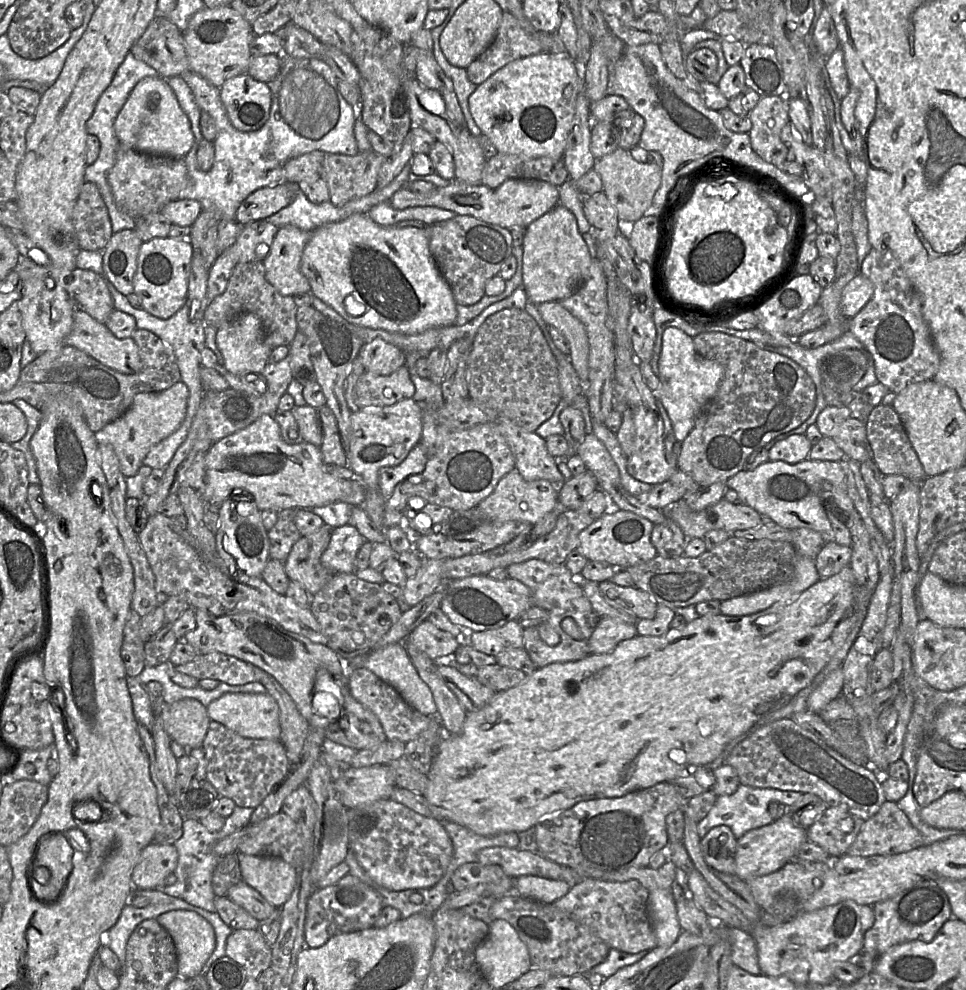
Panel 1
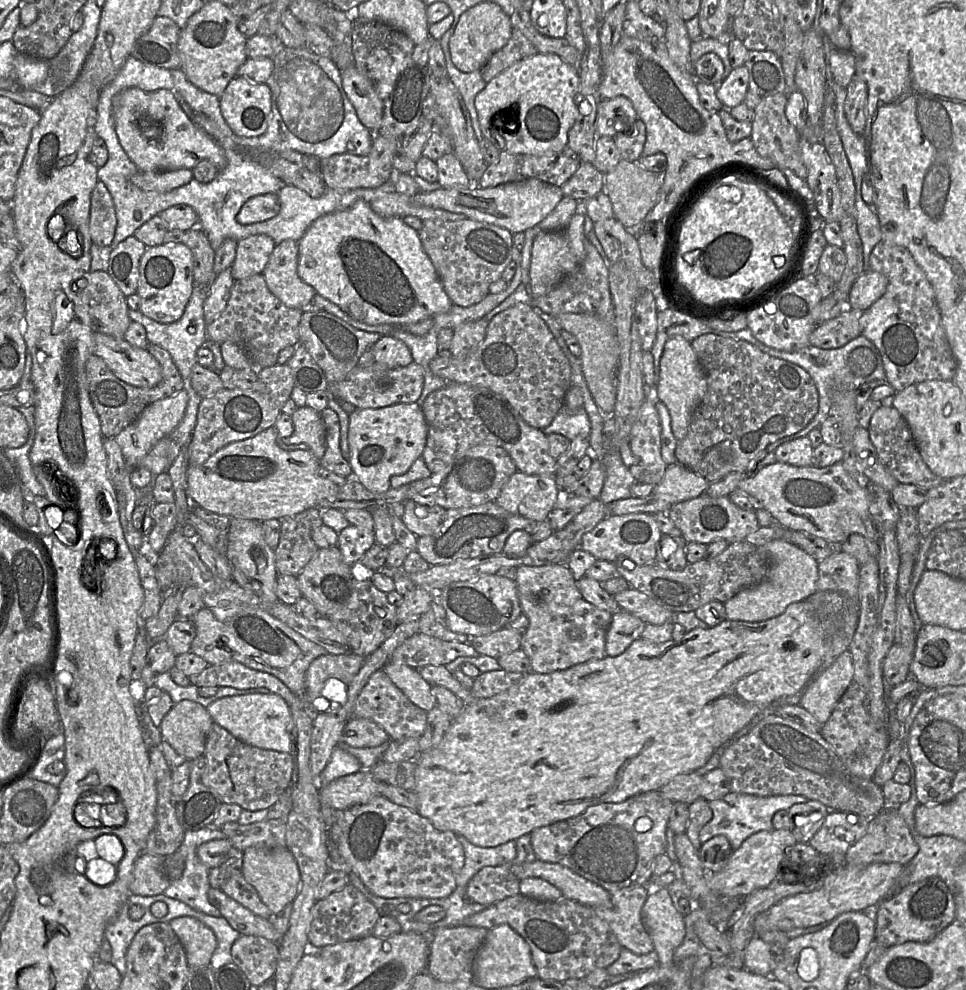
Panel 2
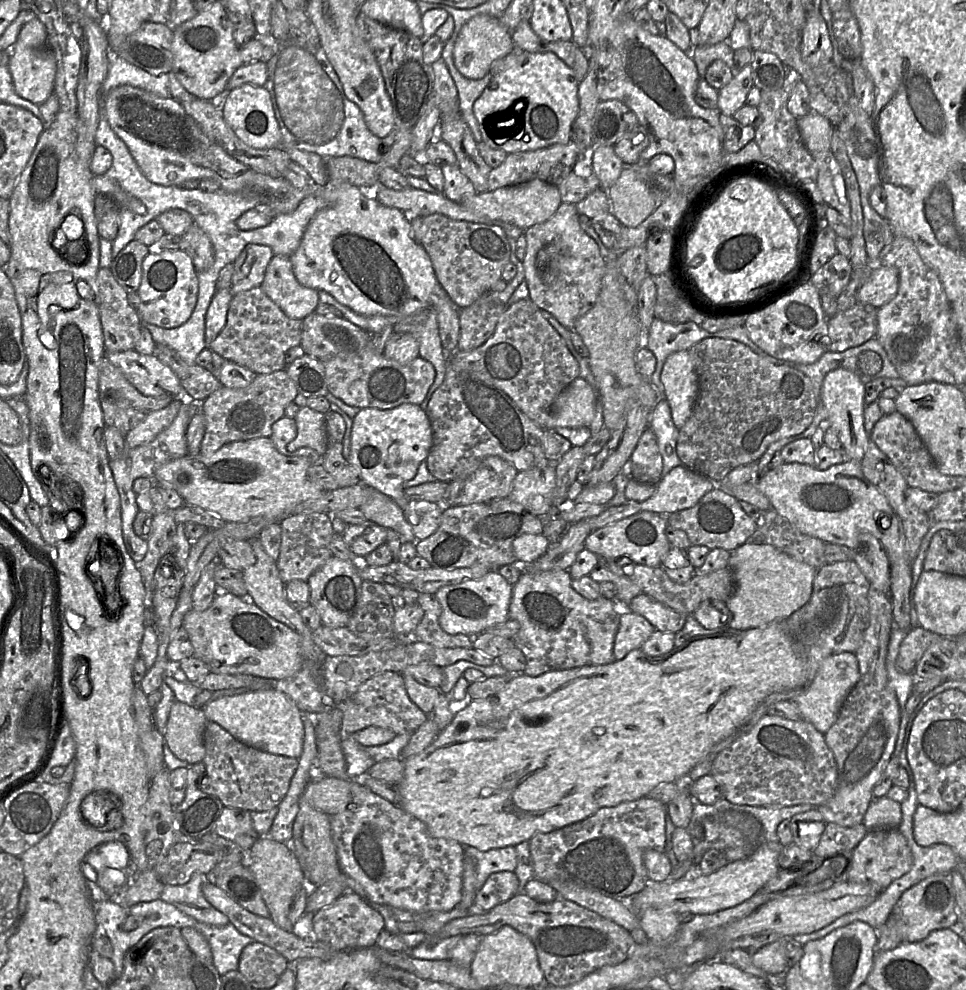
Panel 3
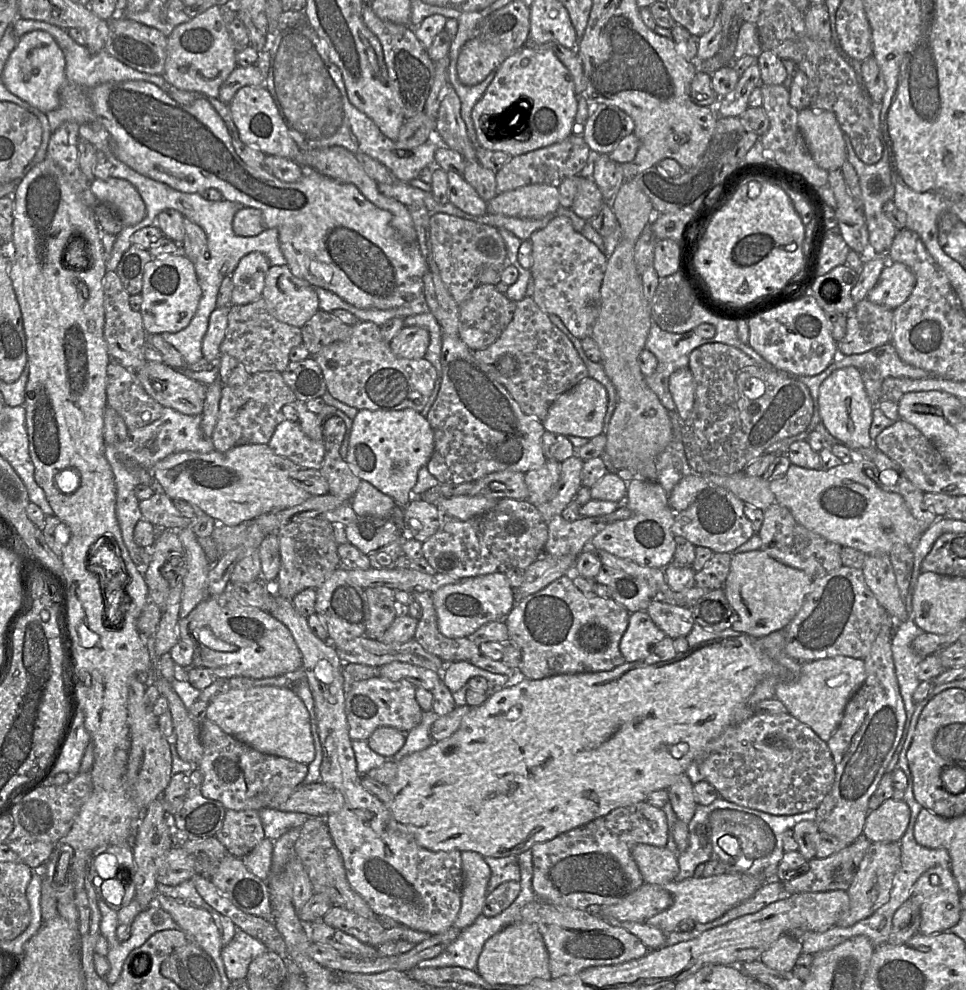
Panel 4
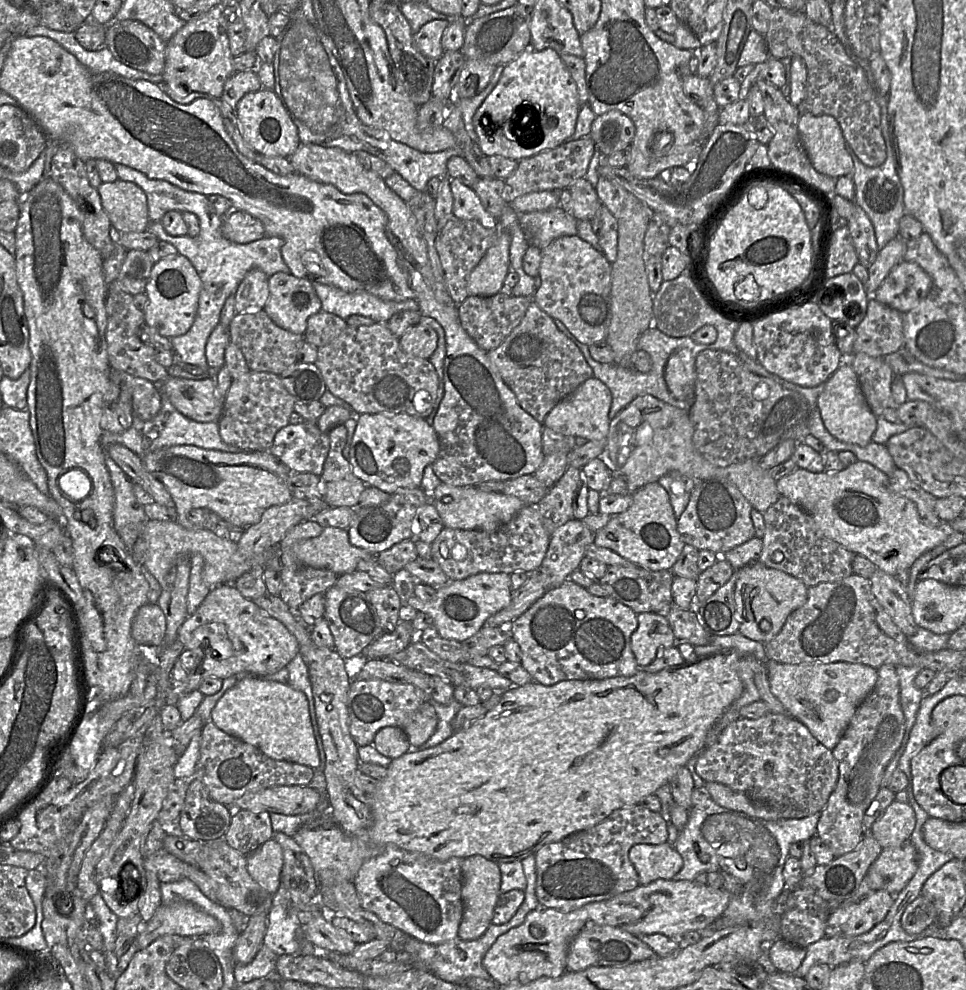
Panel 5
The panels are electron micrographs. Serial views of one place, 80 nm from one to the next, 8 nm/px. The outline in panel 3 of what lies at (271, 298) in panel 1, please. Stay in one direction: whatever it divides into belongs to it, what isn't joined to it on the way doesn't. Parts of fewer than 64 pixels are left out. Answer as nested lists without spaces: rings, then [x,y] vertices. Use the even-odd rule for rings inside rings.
[[[260,286],[235,294],[229,304],[225,327],[211,343],[209,349],[225,360],[243,366],[256,374],[286,370],[286,352],[301,343],[302,320],[289,318],[262,290]]]

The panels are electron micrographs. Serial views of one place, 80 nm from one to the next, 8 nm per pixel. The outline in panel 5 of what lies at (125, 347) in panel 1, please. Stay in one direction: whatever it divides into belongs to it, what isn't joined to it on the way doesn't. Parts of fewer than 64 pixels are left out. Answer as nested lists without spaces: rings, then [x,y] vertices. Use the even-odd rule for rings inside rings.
[[[169,375],[157,385],[162,395],[185,417],[201,423],[218,422],[223,403],[215,398],[214,379],[196,381]]]

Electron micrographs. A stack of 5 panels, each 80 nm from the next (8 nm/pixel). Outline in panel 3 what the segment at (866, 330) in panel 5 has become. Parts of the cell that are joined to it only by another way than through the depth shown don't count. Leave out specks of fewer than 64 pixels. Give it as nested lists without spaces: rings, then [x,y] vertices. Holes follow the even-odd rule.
[[[856,302],[828,318],[828,351],[843,352],[875,338],[877,313],[878,308]]]

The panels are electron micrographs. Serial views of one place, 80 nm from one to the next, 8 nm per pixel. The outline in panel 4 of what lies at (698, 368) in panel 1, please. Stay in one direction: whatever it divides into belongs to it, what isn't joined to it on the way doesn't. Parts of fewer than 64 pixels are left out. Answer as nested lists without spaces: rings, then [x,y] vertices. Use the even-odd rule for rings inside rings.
[[[689,367],[678,369],[671,374],[669,391],[676,405],[678,417],[682,421],[686,420],[695,399],[695,381]]]

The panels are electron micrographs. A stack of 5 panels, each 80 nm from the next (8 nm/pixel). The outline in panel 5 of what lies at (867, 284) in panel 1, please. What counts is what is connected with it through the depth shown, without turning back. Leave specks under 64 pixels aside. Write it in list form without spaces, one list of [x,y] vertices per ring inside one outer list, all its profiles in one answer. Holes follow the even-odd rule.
[[[901,261],[890,271],[872,299],[906,313],[926,297],[931,286],[930,275],[920,265]]]

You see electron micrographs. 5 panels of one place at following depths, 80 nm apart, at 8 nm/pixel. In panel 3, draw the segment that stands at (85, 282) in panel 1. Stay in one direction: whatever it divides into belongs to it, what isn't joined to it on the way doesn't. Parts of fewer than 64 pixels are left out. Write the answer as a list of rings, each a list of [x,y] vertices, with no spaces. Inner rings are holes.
[[[110,268],[97,273],[97,295],[94,297],[102,325],[106,352],[135,349],[142,320],[128,301],[128,293],[117,282]]]

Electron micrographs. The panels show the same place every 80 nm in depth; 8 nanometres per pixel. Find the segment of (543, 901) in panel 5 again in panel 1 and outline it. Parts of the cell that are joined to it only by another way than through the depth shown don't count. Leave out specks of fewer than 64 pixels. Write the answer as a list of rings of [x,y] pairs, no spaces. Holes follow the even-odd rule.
[[[660,782],[621,797],[581,801],[535,825],[537,851],[548,860],[575,870],[582,878],[608,881],[601,877],[630,867],[648,867],[656,852],[666,851],[666,816],[684,803],[671,782]]]

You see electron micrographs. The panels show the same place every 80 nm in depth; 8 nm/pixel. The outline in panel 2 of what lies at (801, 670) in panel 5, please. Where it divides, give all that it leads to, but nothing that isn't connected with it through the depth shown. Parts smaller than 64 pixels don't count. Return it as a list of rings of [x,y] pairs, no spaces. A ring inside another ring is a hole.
[[[847,650],[811,680],[800,697],[799,705],[823,725],[849,687],[853,675],[852,654]]]

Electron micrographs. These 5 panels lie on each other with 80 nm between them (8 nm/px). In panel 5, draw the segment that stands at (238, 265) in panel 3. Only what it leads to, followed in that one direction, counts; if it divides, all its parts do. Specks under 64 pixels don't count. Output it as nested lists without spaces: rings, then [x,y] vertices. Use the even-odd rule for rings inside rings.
[[[260,269],[250,270],[234,295],[235,314],[263,310],[268,298],[268,276]]]

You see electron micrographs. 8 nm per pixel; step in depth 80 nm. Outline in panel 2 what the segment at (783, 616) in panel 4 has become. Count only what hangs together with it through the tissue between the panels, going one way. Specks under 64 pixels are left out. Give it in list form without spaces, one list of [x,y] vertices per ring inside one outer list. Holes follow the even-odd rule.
[[[780,540],[758,546],[769,560],[766,578],[745,588],[724,603],[726,618],[733,621],[760,622],[782,614],[793,602],[806,600],[817,592],[818,562],[801,548]]]

